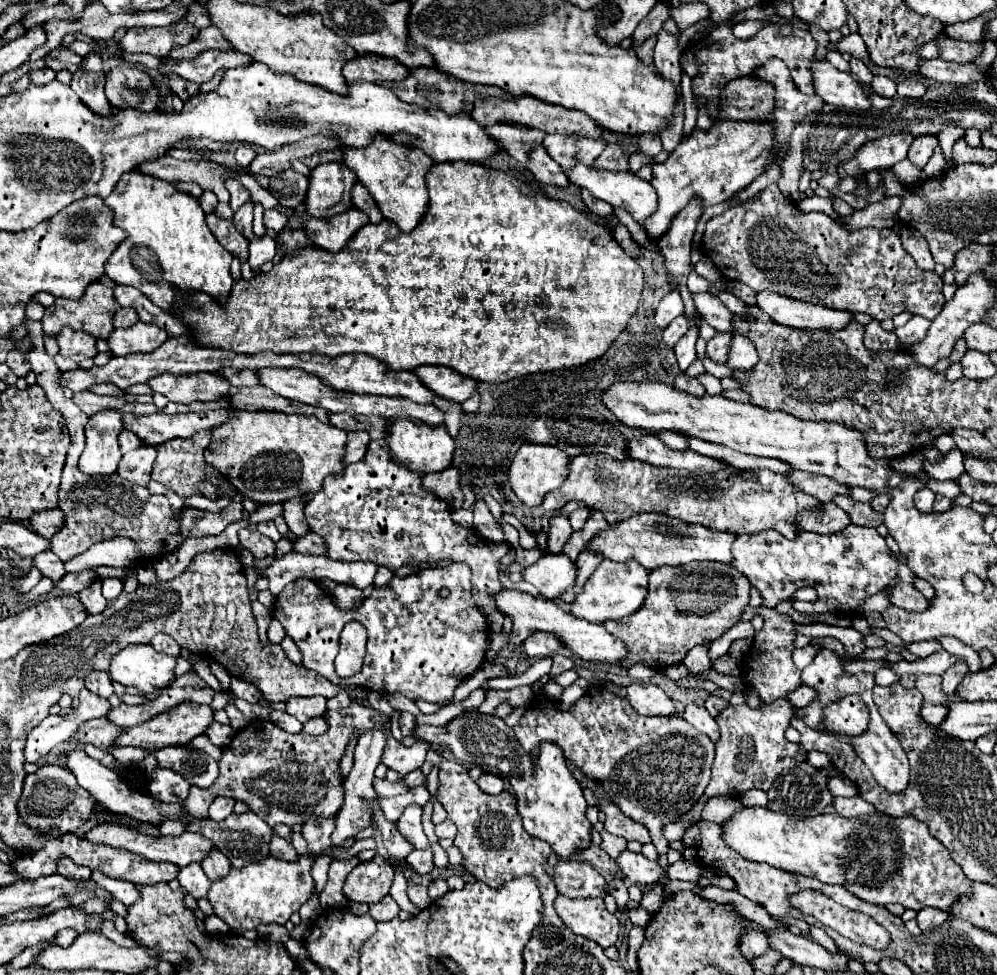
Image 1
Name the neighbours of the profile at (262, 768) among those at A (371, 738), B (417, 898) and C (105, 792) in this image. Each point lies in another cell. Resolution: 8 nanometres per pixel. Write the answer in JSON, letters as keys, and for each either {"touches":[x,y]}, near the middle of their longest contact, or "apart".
{"A":{"touches":[374,727]},"B":"apart","C":{"touches":[183,811]}}

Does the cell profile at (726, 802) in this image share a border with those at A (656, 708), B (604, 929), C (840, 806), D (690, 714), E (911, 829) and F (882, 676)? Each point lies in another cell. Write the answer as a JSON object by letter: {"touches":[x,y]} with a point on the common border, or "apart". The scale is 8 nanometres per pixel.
{"A":"apart","B":"apart","C":"apart","D":"apart","E":{"touches":[732,815]},"F":"apart"}

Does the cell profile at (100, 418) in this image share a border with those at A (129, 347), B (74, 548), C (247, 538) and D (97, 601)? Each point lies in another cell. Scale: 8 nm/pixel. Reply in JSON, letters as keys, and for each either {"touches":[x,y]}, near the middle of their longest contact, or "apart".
{"A":"apart","B":{"touches":[81,454]},"C":"apart","D":"apart"}

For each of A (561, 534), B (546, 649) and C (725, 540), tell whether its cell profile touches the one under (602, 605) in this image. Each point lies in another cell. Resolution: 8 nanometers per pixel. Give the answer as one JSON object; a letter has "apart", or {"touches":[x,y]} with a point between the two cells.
{"A":"apart","B":"apart","C":{"touches":[627,560]}}

